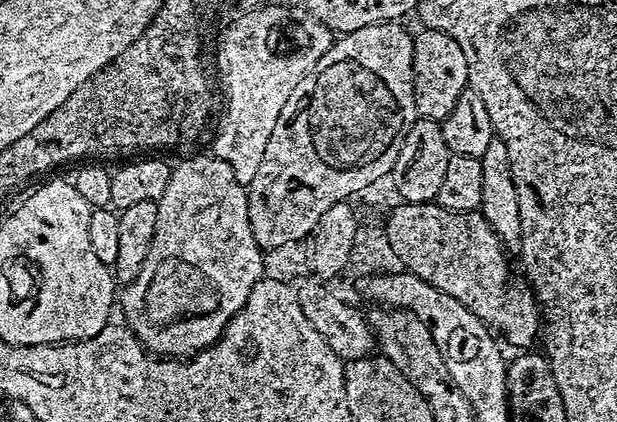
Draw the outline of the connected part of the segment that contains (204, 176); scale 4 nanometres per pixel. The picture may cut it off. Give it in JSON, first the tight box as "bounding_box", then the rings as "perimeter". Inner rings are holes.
{"bounding_box":[118,156,265,360],"perimeter":[[[215,156],[208,158],[188,158],[179,167],[173,169],[170,176],[170,184],[166,184],[166,192],[156,202],[158,208],[158,224],[154,224],[154,240],[150,240],[150,252],[146,252],[146,260],[142,264],[142,272],[134,281],[127,283],[123,287],[118,298],[118,310],[124,313],[123,321],[129,330],[135,334],[136,339],[144,346],[145,350],[163,356],[169,360],[183,360],[193,354],[204,350],[208,346],[213,346],[218,339],[224,335],[224,330],[228,327],[228,322],[246,304],[254,284],[258,284],[261,278],[265,277],[264,258],[265,251],[260,249],[259,244],[254,240],[254,232],[250,228],[250,212],[248,211],[248,192],[245,183],[239,182],[234,176],[234,168],[226,164],[226,160]]]}

